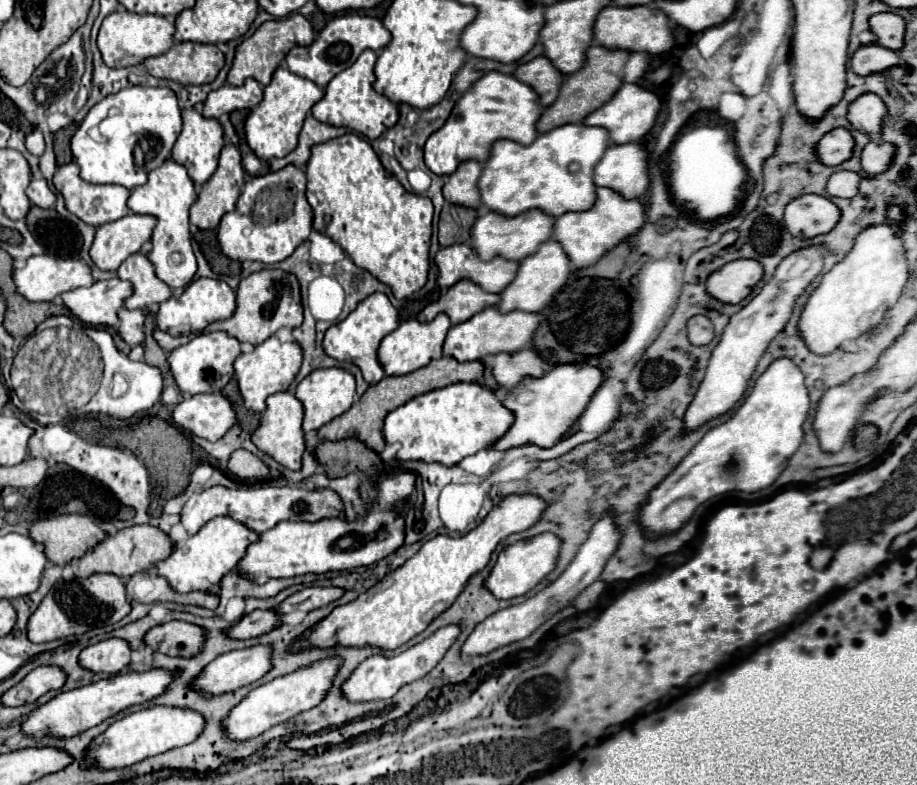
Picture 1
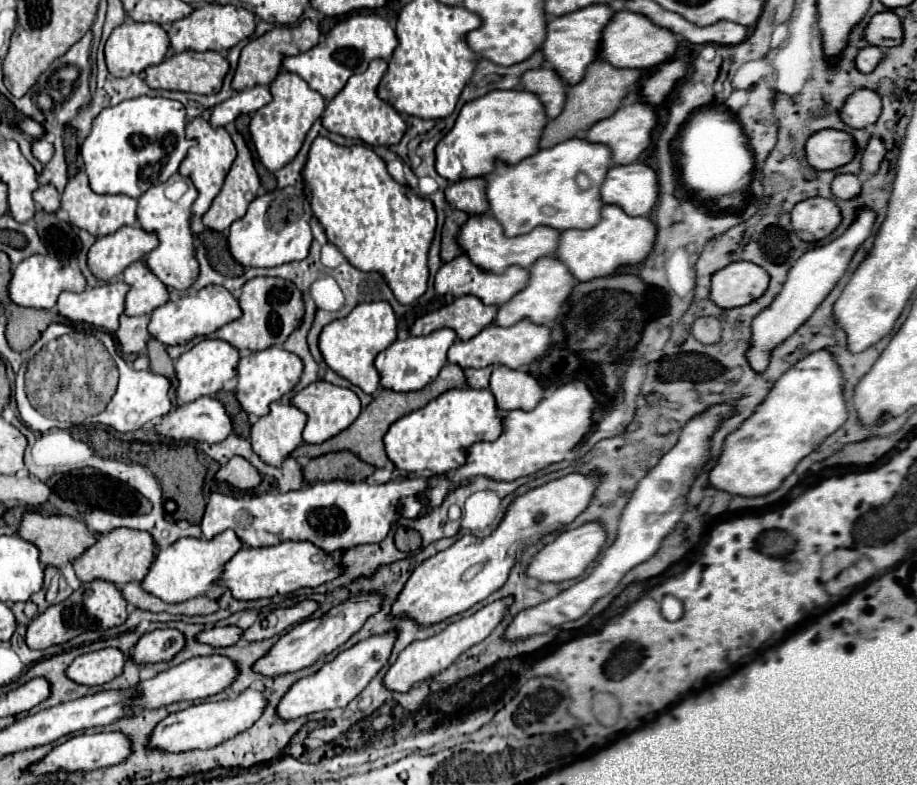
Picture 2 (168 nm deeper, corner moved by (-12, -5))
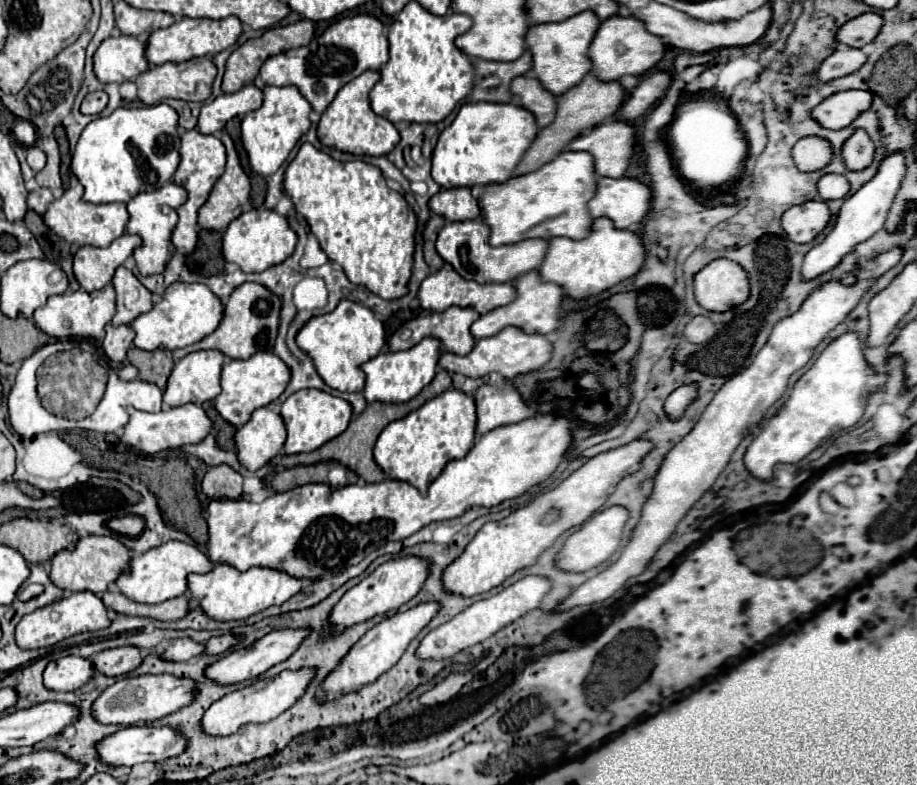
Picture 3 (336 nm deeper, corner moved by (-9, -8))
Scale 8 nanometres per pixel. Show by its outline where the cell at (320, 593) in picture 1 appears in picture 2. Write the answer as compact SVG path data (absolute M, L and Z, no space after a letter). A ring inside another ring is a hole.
M306 599L302 603L296 603L286 609L274 609L268 613L260 613L256 623L244 631L244 639L250 641L260 641L260 639L270 639L274 635L280 635L288 627L308 619L314 611L318 611L318 603L312 599Z

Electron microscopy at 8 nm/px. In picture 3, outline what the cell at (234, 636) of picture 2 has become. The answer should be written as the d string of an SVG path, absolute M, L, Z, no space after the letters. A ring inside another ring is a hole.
M179 638L171 646L167 646L159 656L161 660L169 660L169 662L185 662L193 656L199 656L203 650L205 650L203 644L197 644L189 638Z

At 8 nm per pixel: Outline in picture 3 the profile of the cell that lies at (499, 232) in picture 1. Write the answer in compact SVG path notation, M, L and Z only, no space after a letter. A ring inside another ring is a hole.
M477 218L477 220L465 220L465 222L447 222L437 234L435 250L465 280L491 284L491 282L513 282L517 276L537 270L545 258L547 242L535 238L535 240L523 240L517 244L495 248L489 244L489 226L481 218Z

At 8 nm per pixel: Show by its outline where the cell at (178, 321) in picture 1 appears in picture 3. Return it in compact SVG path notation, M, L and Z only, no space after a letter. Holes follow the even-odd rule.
M175 282L165 290L161 302L153 304L149 312L139 314L131 322L131 328L135 332L133 344L147 352L153 352L157 348L163 348L163 350L185 348L189 344L199 342L207 334L211 334L219 326L221 318L223 318L223 304L205 284Z

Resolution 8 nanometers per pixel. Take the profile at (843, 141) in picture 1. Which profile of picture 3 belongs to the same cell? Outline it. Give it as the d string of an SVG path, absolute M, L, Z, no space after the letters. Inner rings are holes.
M817 136L801 138L793 146L793 160L801 172L815 172L821 170L831 162L831 144Z

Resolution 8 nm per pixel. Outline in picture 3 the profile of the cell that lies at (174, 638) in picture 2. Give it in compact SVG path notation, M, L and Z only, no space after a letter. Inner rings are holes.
M135 646L101 650L91 658L93 668L105 676L123 676L141 664L141 652Z

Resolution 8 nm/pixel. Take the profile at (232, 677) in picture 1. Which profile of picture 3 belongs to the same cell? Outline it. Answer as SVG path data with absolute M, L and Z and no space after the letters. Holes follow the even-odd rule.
M413 554L381 564L361 584L357 584L349 592L345 592L345 596L333 608L329 620L337 626L337 632L341 632L343 628L353 626L353 624L363 622L363 620L369 620L369 618L373 618L377 614L387 614L387 612L397 610L401 604L409 602L423 588L425 580L429 576L429 566L431 566L431 562L427 558L413 556Z

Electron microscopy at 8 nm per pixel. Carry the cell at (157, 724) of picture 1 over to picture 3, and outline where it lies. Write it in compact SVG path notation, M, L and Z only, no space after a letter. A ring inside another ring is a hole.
M299 668L299 670L283 670L281 674L277 674L275 678L263 678L253 682L251 686L245 686L241 690L235 690L227 696L223 696L221 700L217 700L203 716L203 728L205 732L213 734L213 736L229 736L233 732L237 732L241 726L253 722L269 722L273 718L277 718L281 712L285 712L287 708L291 708L307 690L309 682L315 678L317 670L315 668Z

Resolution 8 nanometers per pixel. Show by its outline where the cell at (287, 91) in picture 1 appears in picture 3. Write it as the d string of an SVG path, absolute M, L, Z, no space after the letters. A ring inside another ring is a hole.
M265 86L261 108L245 114L241 122L241 140L249 156L251 170L261 176L277 172L277 168L287 160L289 152L297 144L297 140L309 130L311 126L309 114L311 104L301 96L301 92L295 86L283 86L283 88Z

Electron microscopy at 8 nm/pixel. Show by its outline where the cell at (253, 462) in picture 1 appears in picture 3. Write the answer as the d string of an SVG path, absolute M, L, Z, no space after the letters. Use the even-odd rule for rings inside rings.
M219 464L207 470L201 482L201 490L207 498L239 498L243 494L243 478L227 464Z

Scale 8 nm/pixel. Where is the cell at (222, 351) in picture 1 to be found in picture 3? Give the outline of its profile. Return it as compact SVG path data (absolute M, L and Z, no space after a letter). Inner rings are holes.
M199 350L179 360L169 376L163 402L171 408L183 404L203 404L221 392L219 378L225 356L219 350Z

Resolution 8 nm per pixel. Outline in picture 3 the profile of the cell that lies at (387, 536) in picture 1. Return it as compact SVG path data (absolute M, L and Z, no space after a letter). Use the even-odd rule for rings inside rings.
M215 564L215 568L207 574L189 576L189 592L193 594L193 598L199 600L199 608L203 610L203 614L217 622L245 620L269 606L281 606L299 590L301 580L271 568L249 568L247 572L239 572L233 566Z

